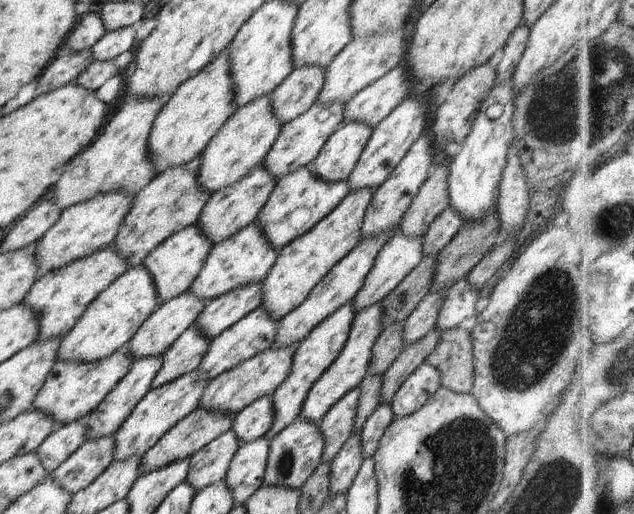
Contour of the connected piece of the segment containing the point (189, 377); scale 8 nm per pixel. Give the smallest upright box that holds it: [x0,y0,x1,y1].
[112,372,209,461]

